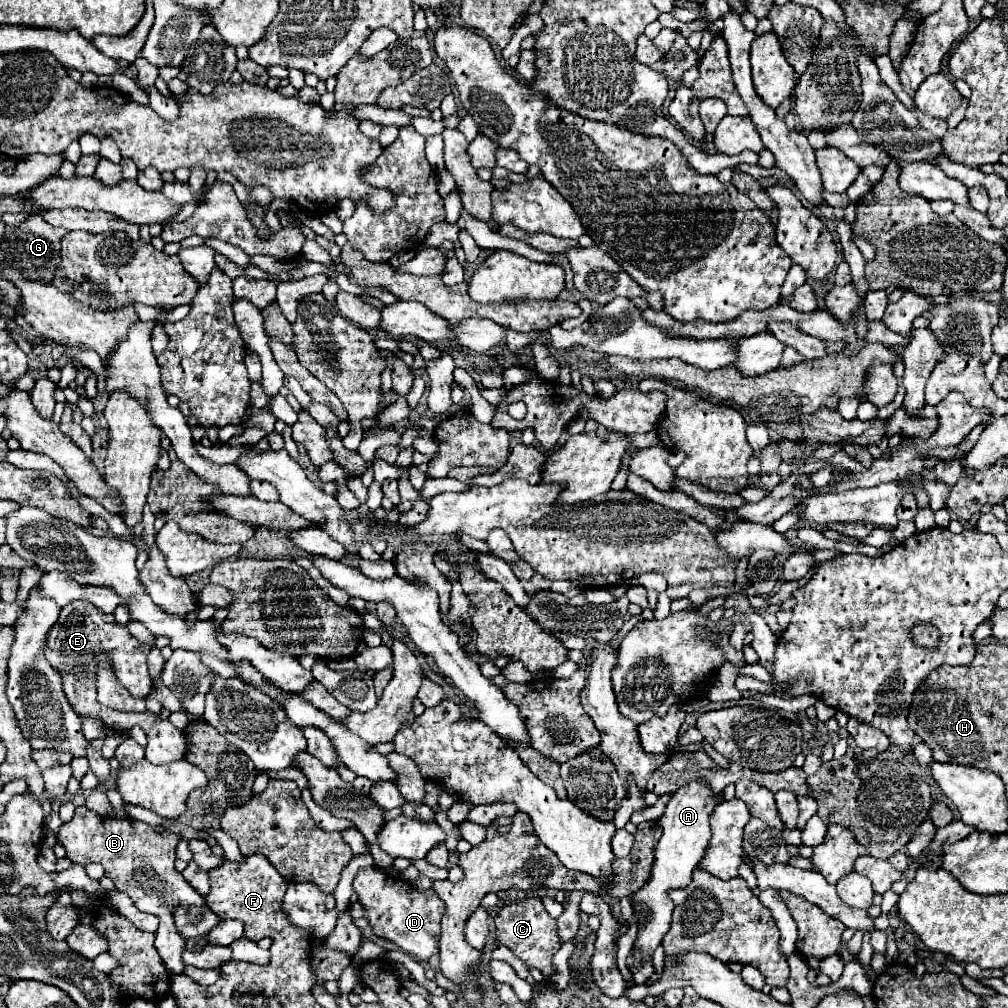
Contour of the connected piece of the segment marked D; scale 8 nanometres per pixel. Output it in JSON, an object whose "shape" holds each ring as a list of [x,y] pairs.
{"shape":[[[379,867],[361,869],[353,881],[353,887],[359,895],[359,903],[365,907],[365,917],[369,919],[375,935],[397,943],[405,953],[415,955],[421,961],[429,961],[435,953],[439,953],[439,923],[445,913],[445,903],[439,899],[435,889],[421,893],[407,881],[385,877]]]}

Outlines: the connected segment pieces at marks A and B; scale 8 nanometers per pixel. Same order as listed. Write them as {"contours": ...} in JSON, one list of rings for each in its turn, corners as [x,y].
{"contours":[[[[699,779],[675,791],[671,801],[667,803],[665,813],[659,819],[663,835],[655,845],[655,861],[651,867],[651,877],[641,889],[637,889],[631,895],[631,907],[641,905],[645,909],[645,911],[633,911],[633,917],[637,921],[637,939],[633,947],[635,961],[645,961],[647,957],[653,957],[655,949],[661,945],[661,937],[667,933],[673,913],[673,901],[667,895],[667,891],[683,889],[691,883],[691,875],[699,863],[699,857],[703,857],[703,849],[707,849],[711,839],[709,815],[713,813],[715,805],[717,805],[715,793],[711,793],[711,789]]],[[[77,807],[75,817],[65,823],[59,833],[57,841],[65,845],[67,859],[73,863],[89,865],[89,863],[101,863],[105,867],[105,873],[121,893],[127,893],[135,907],[143,913],[153,913],[159,917],[159,929],[155,933],[155,947],[167,965],[167,971],[177,975],[183,973],[183,953],[187,949],[187,939],[181,937],[181,933],[175,927],[173,911],[177,907],[207,907],[205,897],[195,891],[187,881],[181,877],[181,873],[175,869],[175,837],[159,835],[151,825],[147,823],[131,823],[117,821],[111,817],[101,817],[87,807]]]]}

